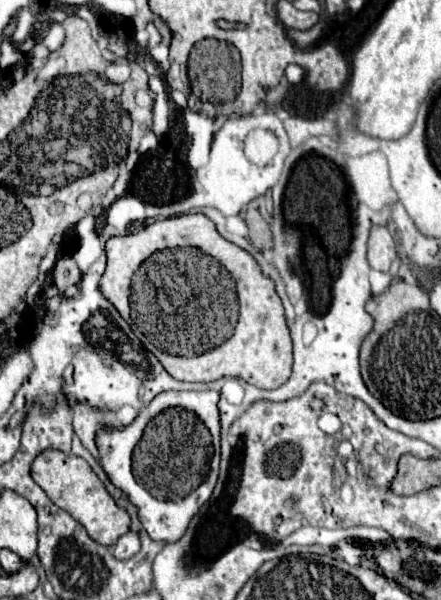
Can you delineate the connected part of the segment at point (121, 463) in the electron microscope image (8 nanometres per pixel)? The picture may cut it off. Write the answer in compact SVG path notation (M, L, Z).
M162 392L146 408L140 410L138 418L122 428L104 426L96 432L96 446L100 452L100 464L114 486L122 488L130 502L138 508L140 522L152 540L176 542L188 528L194 514L212 496L220 466L220 410L218 392Z

